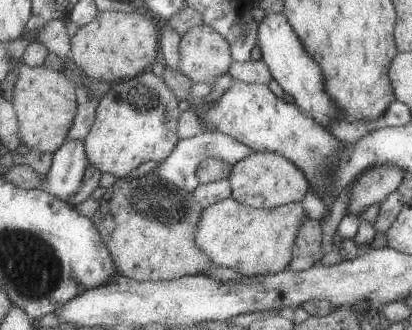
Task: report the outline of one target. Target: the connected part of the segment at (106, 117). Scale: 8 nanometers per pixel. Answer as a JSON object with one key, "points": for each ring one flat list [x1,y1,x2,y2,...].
{"points":[[151,70,136,78,111,84,110,90,100,98,94,124,83,141,90,165,97,168,102,174,110,173,117,178,127,178,143,163,149,161,161,163,168,158,180,142,177,130,182,111,178,102,179,100,174,96,171,88,164,82,164,78,158,78]]}

